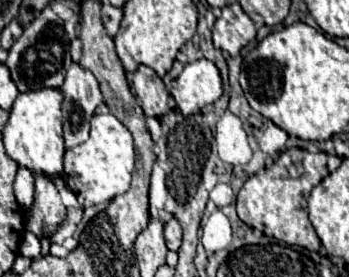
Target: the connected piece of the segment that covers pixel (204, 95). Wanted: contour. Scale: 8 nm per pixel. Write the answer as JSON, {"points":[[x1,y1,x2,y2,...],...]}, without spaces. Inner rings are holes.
{"points":[[208,59,186,63,182,73,174,79,172,95,184,115,200,113,206,105,222,95,222,79,218,67]]}

